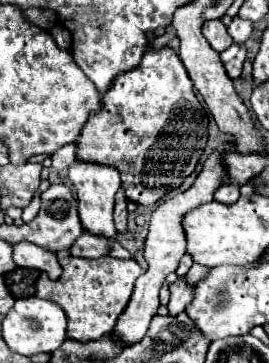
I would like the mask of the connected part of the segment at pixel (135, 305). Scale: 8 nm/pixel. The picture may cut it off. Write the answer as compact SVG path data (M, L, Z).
M227 144L219 146L207 158L207 162L203 164L201 174L197 176L197 180L193 182L193 186L189 190L177 194L175 198L171 198L171 200L167 200L167 202L163 202L161 206L155 208L155 212L151 216L151 222L149 222L149 234L147 234L147 240L145 240L145 250L143 250L143 256L145 256L145 262L147 262L147 270L137 278L133 296L131 296L127 308L123 310L123 314L119 316L119 320L117 320L115 328L113 328L113 334L111 334L121 346L131 346L131 344L139 342L145 336L145 332L149 328L149 322L157 314L157 308L159 308L159 290L161 290L167 274L175 272L181 256L185 254L185 232L181 230L181 218L189 210L197 208L197 204L211 202L217 186L229 182L225 178L225 168L223 168L223 162L221 162L221 154L225 154L229 150L233 150L233 146L227 146Z

